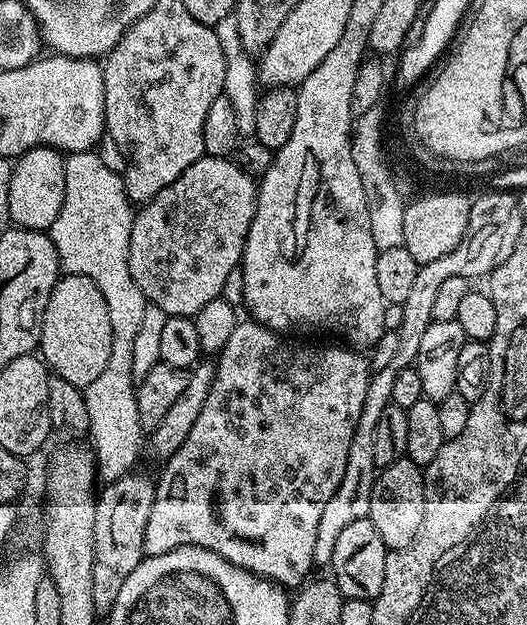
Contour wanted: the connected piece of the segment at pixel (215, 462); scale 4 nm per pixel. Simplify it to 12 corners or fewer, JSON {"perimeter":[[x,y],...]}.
{"perimeter":[[239,320],[144,554],[298,587],[372,376]]}

